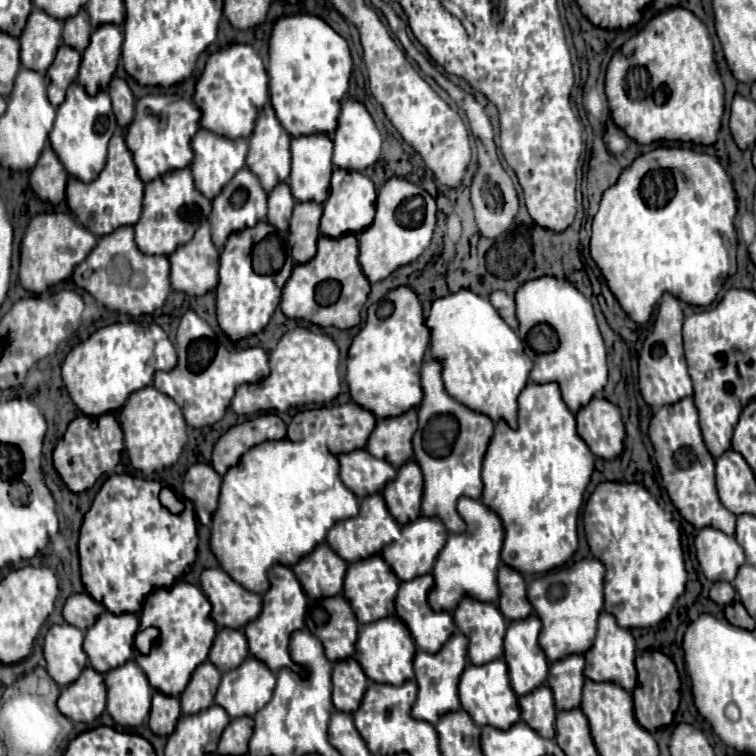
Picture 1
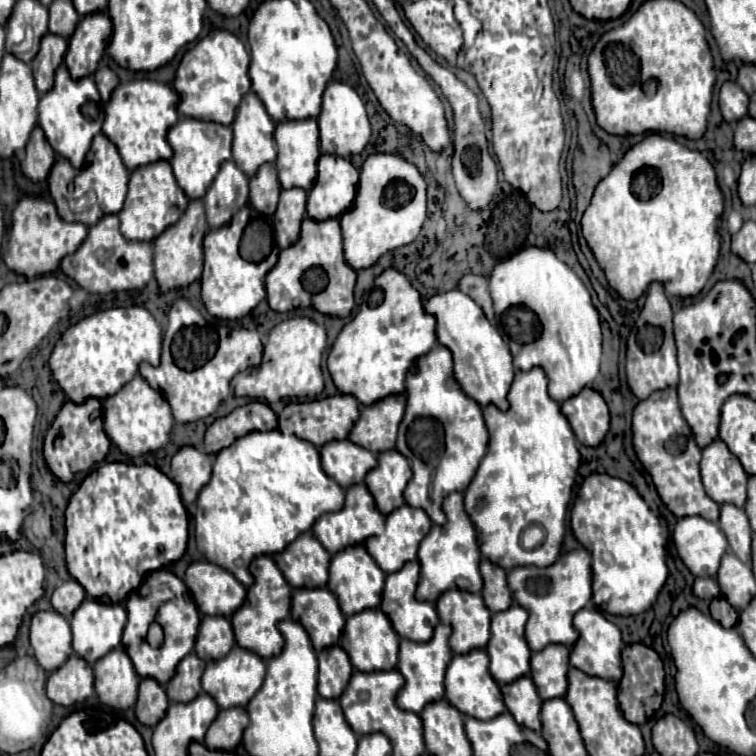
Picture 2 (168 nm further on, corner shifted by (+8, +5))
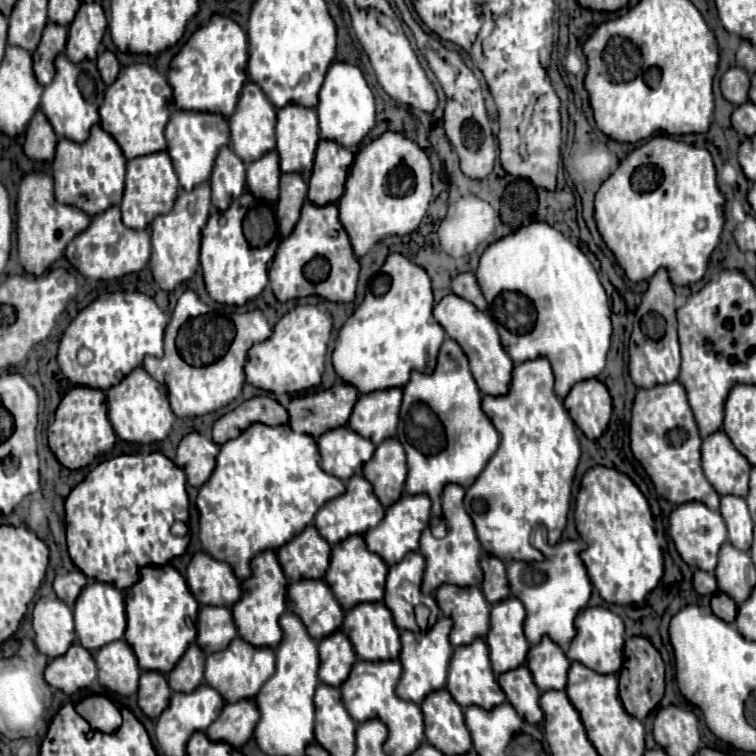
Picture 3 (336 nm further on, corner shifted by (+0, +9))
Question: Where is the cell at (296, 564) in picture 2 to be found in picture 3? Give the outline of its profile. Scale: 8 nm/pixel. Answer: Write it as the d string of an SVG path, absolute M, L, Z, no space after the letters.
M308 525L278 549L278 561L290 581L322 579L330 563L330 545L318 535L314 525Z

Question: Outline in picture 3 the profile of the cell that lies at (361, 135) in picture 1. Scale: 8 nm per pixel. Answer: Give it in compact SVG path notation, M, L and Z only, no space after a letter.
M334 61L326 71L326 79L322 83L318 105L316 105L318 123L320 123L320 139L330 139L344 145L350 151L356 151L362 139L374 127L374 121L376 121L374 109L376 109L374 95L362 71L356 65Z

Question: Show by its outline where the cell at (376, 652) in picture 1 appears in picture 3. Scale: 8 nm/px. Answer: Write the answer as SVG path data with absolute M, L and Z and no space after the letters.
M378 601L378 603L358 603L350 611L344 613L342 627L344 635L350 639L356 655L360 659L398 659L400 651L400 631L394 627L394 619L390 615L390 609Z

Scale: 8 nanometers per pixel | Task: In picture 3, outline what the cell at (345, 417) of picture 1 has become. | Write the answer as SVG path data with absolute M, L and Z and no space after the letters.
M338 383L310 397L310 401L304 401L306 405L290 405L290 425L294 431L320 437L328 429L348 423L350 411L358 401L358 391L350 383Z

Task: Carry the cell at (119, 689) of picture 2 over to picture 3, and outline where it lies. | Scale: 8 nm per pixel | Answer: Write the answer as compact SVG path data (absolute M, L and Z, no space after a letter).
M114 641L106 647L100 647L94 653L96 667L98 667L98 681L120 695L132 695L138 689L140 667L130 651L126 641Z

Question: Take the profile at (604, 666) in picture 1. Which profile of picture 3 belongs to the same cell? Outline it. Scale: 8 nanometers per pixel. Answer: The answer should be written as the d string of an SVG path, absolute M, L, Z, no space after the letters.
M588 607L576 619L576 637L568 649L568 659L578 661L596 673L618 673L624 651L624 623L606 607Z

